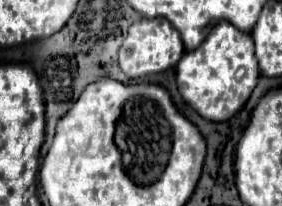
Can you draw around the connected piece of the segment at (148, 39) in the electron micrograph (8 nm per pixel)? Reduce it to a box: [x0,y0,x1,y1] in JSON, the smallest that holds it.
[119,18,185,78]

